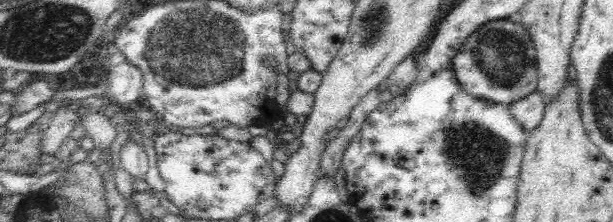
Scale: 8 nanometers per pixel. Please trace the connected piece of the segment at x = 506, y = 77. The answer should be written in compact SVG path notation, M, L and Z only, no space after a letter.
M499 19L483 23L466 38L452 58L452 69L461 88L469 95L508 105L536 89L536 54L531 35L521 23Z

